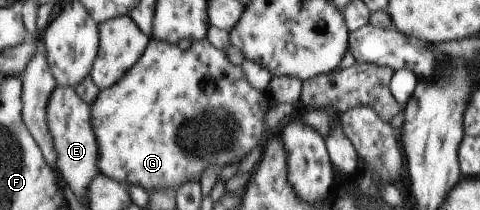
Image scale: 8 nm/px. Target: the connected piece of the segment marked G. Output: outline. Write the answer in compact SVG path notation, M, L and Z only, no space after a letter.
M205 37L200 40L191 40L190 46L184 51L180 50L176 44L150 39L136 63L116 83L99 90L92 105L89 105L90 125L97 141L97 171L112 181L140 186L145 193L159 187L171 187L175 191L175 187L181 186L182 182L188 180L198 182L202 169L207 165L217 164L222 168L226 163L239 162L250 149L256 147L256 143L260 141L264 133L262 120L270 106L269 103L270 99L265 91L260 92L252 88L246 82L240 66L232 64L228 56L222 50L213 48Z

